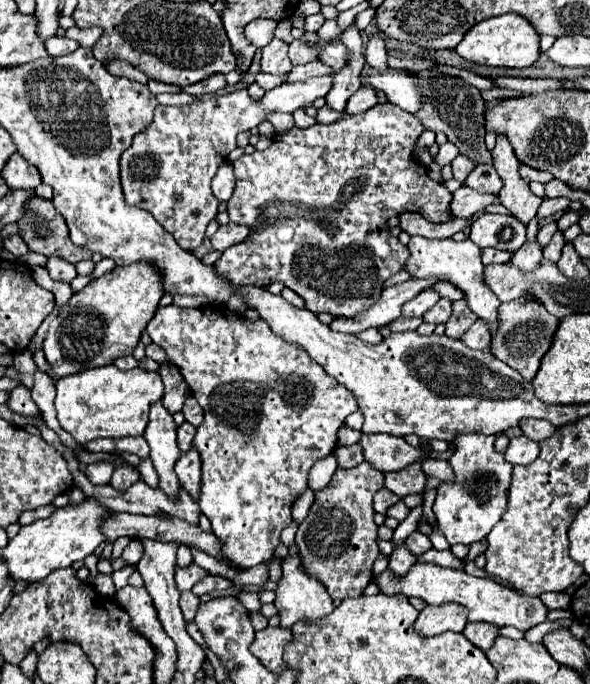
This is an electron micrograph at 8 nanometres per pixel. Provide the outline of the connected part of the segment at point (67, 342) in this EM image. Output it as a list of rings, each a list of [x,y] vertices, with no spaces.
[[[146,264],[114,268],[102,278],[92,280],[84,290],[76,292],[50,322],[42,342],[42,350],[50,364],[50,376],[72,376],[88,368],[108,366],[116,358],[132,354],[140,342],[140,334],[154,316],[162,294],[160,274]]]

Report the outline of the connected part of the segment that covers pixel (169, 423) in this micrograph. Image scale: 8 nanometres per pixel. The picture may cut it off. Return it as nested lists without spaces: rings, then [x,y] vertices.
[[[162,400],[150,406],[150,422],[144,432],[150,446],[150,460],[160,478],[160,488],[172,500],[178,500],[180,482],[174,474],[174,466],[180,458],[180,448],[176,444],[176,422],[172,414],[164,408]]]

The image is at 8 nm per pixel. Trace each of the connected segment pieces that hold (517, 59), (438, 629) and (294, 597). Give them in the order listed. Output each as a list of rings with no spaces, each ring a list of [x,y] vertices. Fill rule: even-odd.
[[[504,14],[504,16],[494,16],[488,20],[478,22],[472,26],[462,42],[456,46],[456,52],[474,64],[484,64],[484,66],[504,66],[504,68],[526,68],[532,66],[538,56],[540,56],[540,46],[538,46],[538,32],[526,18],[516,16],[516,14]]]
[[[442,604],[442,606],[426,606],[414,628],[420,636],[436,636],[442,632],[462,632],[468,624],[468,608],[458,604]]]
[[[288,556],[282,564],[282,580],[278,582],[276,588],[276,602],[274,606],[278,608],[278,616],[280,616],[280,626],[290,630],[296,622],[316,622],[324,616],[328,616],[332,612],[332,598],[328,596],[326,588],[320,582],[314,582],[302,568],[298,562],[298,556]]]

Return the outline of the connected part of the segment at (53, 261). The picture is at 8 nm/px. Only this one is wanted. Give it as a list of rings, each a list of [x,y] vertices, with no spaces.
[[[50,258],[46,264],[52,280],[60,280],[60,282],[72,282],[76,278],[76,268],[70,262],[62,262],[60,258]]]

